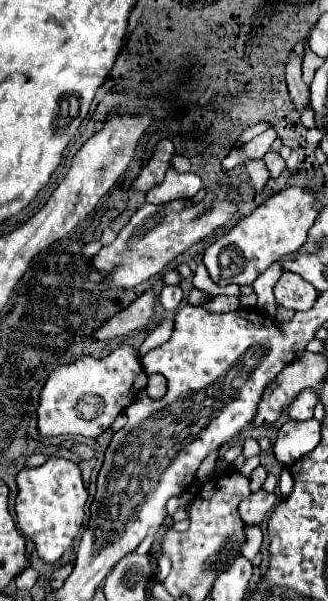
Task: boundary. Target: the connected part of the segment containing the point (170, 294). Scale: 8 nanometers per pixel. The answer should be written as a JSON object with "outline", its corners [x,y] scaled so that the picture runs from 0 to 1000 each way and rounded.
{"outline":[[[506,474],[488,488],[488,507],[506,514],[506,517],[537,517],[555,504],[561,491],[555,491],[555,481],[543,474]]]}

